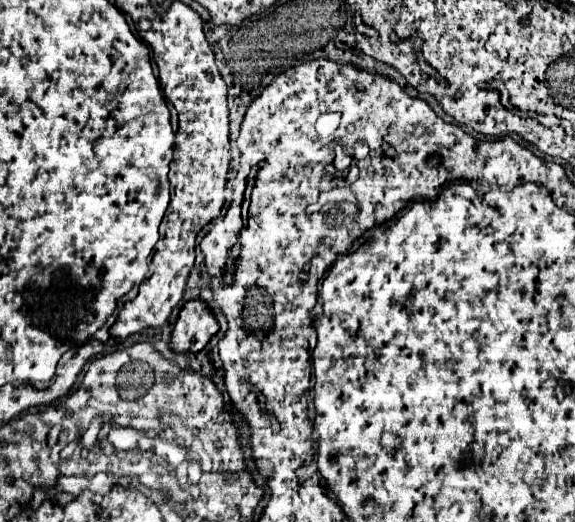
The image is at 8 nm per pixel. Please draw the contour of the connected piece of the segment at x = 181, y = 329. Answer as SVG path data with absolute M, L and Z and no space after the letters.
M188 301L178 315L168 345L176 353L198 353L216 331L218 323L208 305L202 301Z

